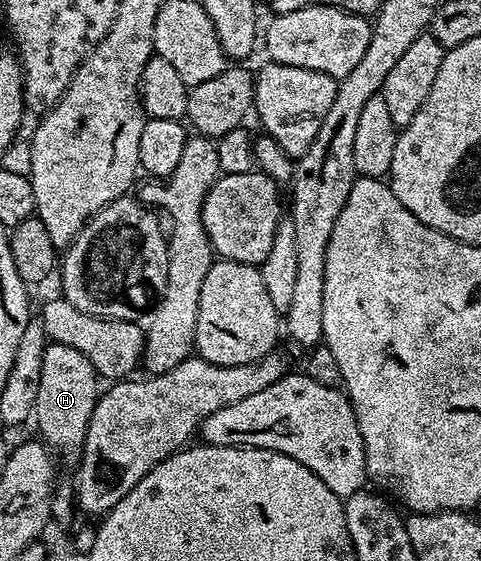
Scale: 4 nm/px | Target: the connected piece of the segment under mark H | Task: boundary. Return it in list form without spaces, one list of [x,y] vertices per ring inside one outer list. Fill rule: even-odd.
[[[50,342],[45,347],[43,368],[39,368],[39,396],[35,396],[32,417],[35,422],[37,418],[40,441],[58,459],[61,457],[65,462],[80,463],[89,421],[99,397],[97,382],[97,369],[87,356],[83,356],[83,352],[75,352],[75,348],[67,348],[67,344],[58,342]]]

